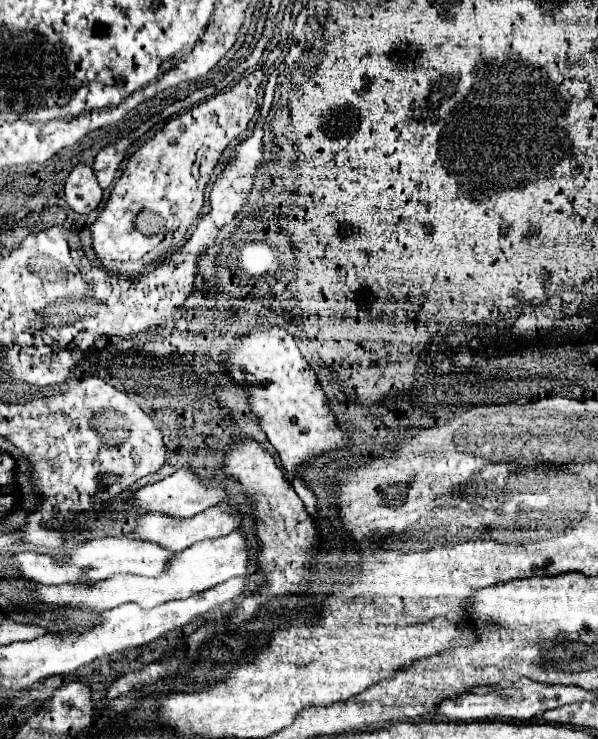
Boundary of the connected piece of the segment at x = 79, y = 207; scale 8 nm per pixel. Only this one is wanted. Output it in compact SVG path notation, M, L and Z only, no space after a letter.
M78 164L66 180L66 202L78 214L90 214L102 200L102 188L88 164Z

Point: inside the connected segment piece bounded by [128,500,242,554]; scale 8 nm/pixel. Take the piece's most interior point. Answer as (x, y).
(175, 534)

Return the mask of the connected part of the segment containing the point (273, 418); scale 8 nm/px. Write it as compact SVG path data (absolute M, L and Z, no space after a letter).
M278 326L270 330L258 330L242 338L238 342L238 352L230 358L228 372L234 376L234 382L248 390L252 412L260 418L262 430L266 432L270 444L276 448L284 466L284 476L302 498L312 520L320 522L316 496L310 488L306 488L304 476L298 472L298 468L310 458L348 448L350 440L348 434L340 430L336 416L328 408L328 400L316 372L300 354L294 338Z

